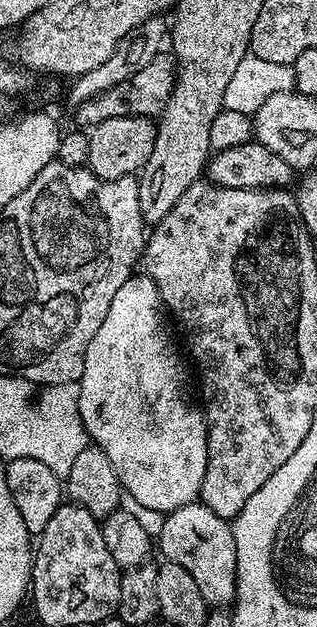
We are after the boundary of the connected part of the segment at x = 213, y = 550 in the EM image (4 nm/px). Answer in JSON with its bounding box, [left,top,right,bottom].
[156,502,237,610]

